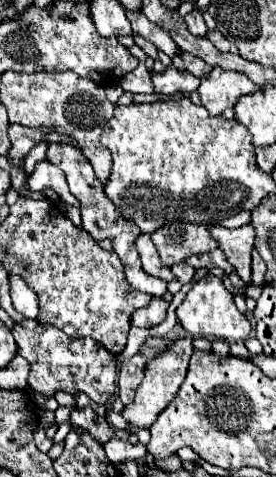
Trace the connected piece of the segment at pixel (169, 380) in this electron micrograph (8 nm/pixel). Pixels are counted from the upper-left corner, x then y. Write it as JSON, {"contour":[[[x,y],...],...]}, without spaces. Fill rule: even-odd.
{"contour":[[[186,337],[186,339],[180,339],[180,341],[172,343],[164,355],[160,355],[154,361],[148,363],[146,375],[144,375],[144,379],[142,379],[138,391],[136,391],[134,401],[122,409],[122,417],[128,421],[128,425],[132,425],[136,429],[148,429],[154,423],[154,419],[162,413],[166,403],[170,403],[170,399],[174,399],[174,395],[178,393],[178,387],[182,385],[182,381],[186,377],[188,361],[190,361],[192,351],[194,351],[192,349],[192,339]]]}

